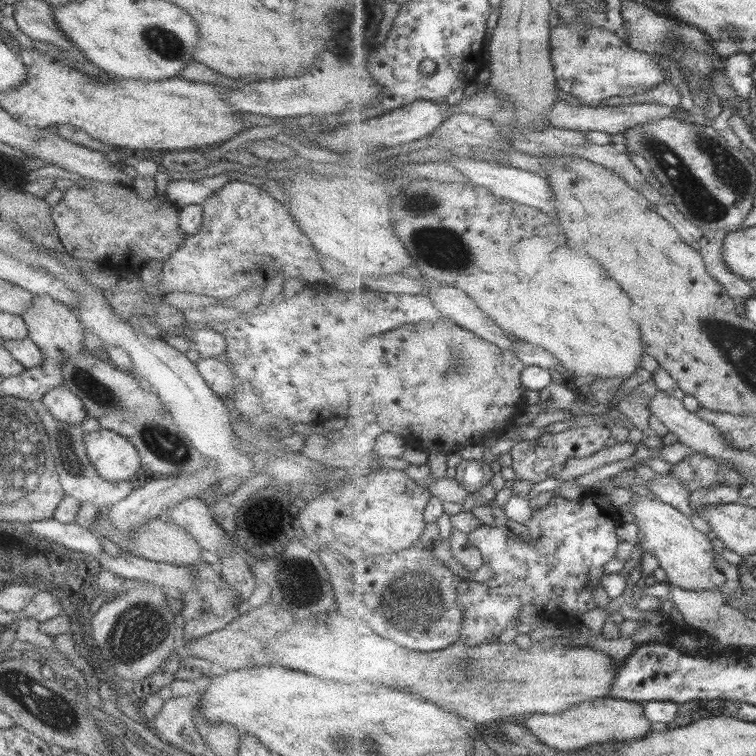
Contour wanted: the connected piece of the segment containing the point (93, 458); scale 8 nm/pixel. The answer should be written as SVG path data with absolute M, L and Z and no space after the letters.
M99 428L84 433L82 443L95 472L107 482L128 480L139 466L133 445L112 430Z

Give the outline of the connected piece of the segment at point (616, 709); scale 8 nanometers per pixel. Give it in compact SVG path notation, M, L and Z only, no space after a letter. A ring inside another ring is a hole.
M598 698L597 701L587 701L573 709L555 715L533 714L525 720L526 728L540 741L557 750L581 751L590 745L603 743L629 743L637 739L649 737L651 726L655 726L645 716L645 706L637 702L616 698Z

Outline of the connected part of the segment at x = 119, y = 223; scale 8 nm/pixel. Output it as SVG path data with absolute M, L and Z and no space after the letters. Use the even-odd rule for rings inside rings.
M78 177L73 185L62 193L56 205L50 206L59 243L69 257L78 261L96 262L118 275L136 273L141 265L151 260L167 260L179 246L183 246L186 236L178 226L177 207L172 203L160 202L157 197L140 196L123 185L114 185L98 180Z

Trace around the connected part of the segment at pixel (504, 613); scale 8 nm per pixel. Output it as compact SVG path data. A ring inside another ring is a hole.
M599 491L592 504L585 504L581 500L568 502L555 495L545 506L532 512L528 526L529 534L525 532L525 538L503 525L481 525L468 535L470 541L483 553L484 564L493 570L494 576L485 583L465 581L458 584L458 601L466 608L460 642L470 644L471 647L498 642L502 632L510 627L511 623L519 621L517 616L523 604L534 606L537 611L541 610L551 619L557 620L563 616L571 621L597 608L595 600L591 597L593 586L602 582L602 576L606 573L603 565L615 558L619 546L617 527L620 525L620 514L617 508L605 499L605 495ZM531 528L539 532L536 538L533 538Z

